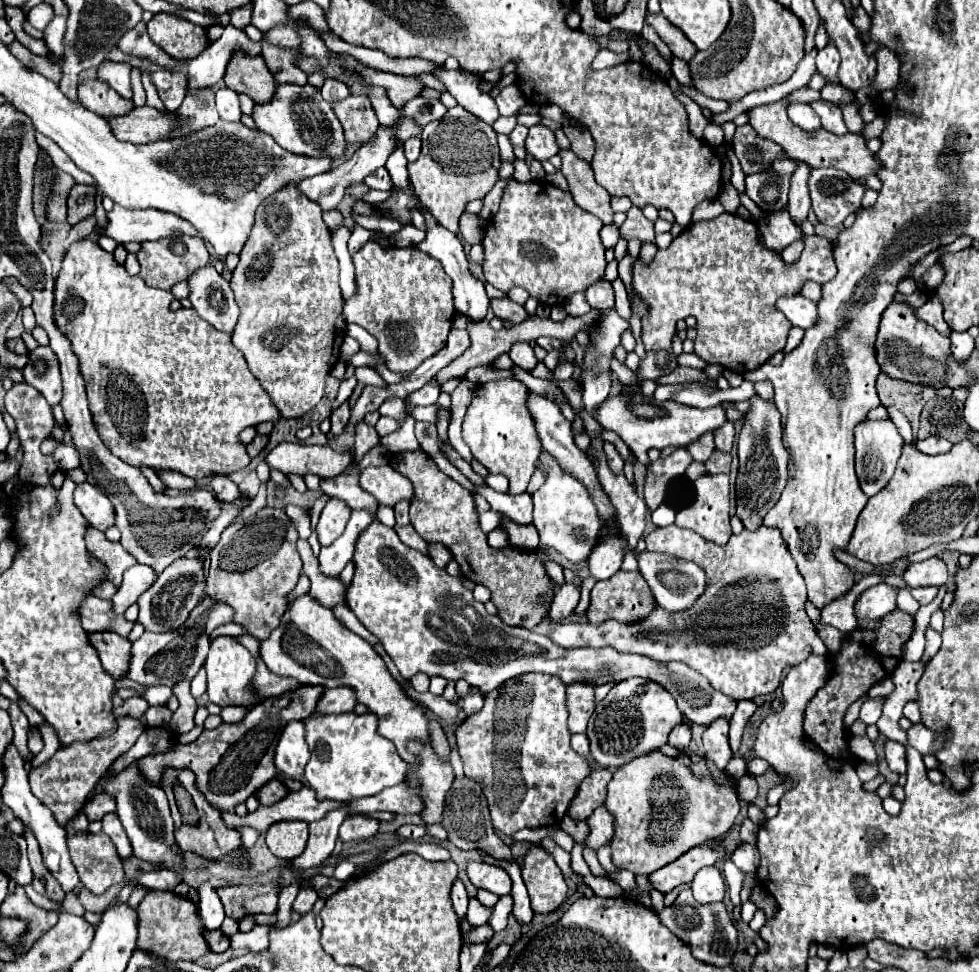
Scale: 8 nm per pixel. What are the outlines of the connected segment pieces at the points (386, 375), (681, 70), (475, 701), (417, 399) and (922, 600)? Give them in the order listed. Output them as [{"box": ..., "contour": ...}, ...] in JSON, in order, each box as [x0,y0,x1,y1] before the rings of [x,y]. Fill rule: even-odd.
[{"box":[374,366,409,384],"contour":[[[374,366],[374,370],[380,374],[380,378],[384,380],[384,382],[389,382],[389,384],[394,384],[402,381],[402,378],[406,378],[409,372],[395,373],[390,372],[386,366]]]},{"box":[672,57,694,87],"contour":[[[677,57],[672,58],[672,74],[680,84],[694,87],[689,66],[684,60]]]},{"box":[462,692,484,716],"contour":[[[470,692],[464,700],[462,700],[462,710],[470,716],[470,714],[474,714],[474,712],[478,712],[480,708],[482,708],[482,704],[484,704],[484,696],[480,696],[478,692]]]},{"box":[404,382,440,416],"contour":[[[428,382],[424,388],[420,388],[420,390],[412,392],[412,394],[408,396],[408,400],[404,402],[404,412],[406,412],[406,416],[412,416],[412,410],[414,410],[416,406],[436,404],[438,396],[440,396],[440,386],[436,386],[436,384],[430,384],[430,382]]]},{"box":[910,586,938,606],"contour":[[[932,586],[932,588],[912,588],[910,592],[912,592],[912,596],[918,600],[920,606],[926,606],[926,604],[930,604],[930,602],[936,598],[938,588],[936,588],[936,586]]]}]

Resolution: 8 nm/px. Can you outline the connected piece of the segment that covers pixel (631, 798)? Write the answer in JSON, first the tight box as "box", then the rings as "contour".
{"box":[604,752,740,876],"contour":[[[650,752],[614,772],[604,806],[614,816],[612,864],[648,876],[690,848],[726,834],[736,822],[740,798],[734,780],[724,780],[724,784],[712,776],[698,780],[680,760],[668,758],[662,752]]]}

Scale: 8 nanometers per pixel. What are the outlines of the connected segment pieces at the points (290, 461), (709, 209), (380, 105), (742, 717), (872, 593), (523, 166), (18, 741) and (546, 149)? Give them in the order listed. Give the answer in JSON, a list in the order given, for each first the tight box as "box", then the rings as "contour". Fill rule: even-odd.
[{"box":[266,444,352,478],"contour":[[[280,444],[276,446],[268,456],[266,456],[266,462],[270,468],[276,468],[276,470],[282,470],[284,474],[318,474],[322,478],[334,478],[338,476],[340,472],[344,472],[350,464],[352,464],[352,454],[350,452],[336,452],[334,448],[330,446],[306,446],[306,444]]]},{"box":[692,199,725,223],"contour":[[[718,199],[706,200],[696,206],[692,213],[692,223],[710,220],[725,212],[724,207]]]},{"box":[370,92,400,126],"contour":[[[370,92],[370,102],[372,106],[376,108],[376,114],[378,114],[378,120],[380,120],[380,126],[392,126],[398,118],[400,118],[400,110],[392,108],[392,104],[388,104],[388,98],[384,98],[384,92]]]},{"box":[730,700,756,752],"contour":[[[750,700],[738,702],[736,714],[734,714],[732,724],[730,724],[730,744],[732,744],[734,752],[738,752],[738,748],[740,748],[740,740],[742,740],[744,726],[746,726],[746,722],[750,720],[750,716],[754,714],[754,710],[756,710],[756,704],[754,704],[754,702],[750,702]]]},{"box":[856,582,896,620],"contour":[[[880,582],[868,590],[864,590],[856,604],[856,618],[858,620],[876,620],[886,616],[888,612],[892,612],[892,608],[896,608],[896,588]]]},{"box":[514,158,530,182],"contour":[[[516,158],[514,166],[516,166],[514,178],[516,178],[518,182],[530,182],[530,170],[528,170],[528,164],[526,164],[524,160],[518,160],[518,158]]]},{"box":[8,709,30,762],"contour":[[[8,709],[11,724],[14,730],[13,744],[16,746],[24,762],[28,762],[29,749],[27,745],[28,728],[30,724],[21,709]]]},{"box":[526,124,560,160],"contour":[[[538,124],[538,126],[532,126],[530,132],[528,132],[528,138],[526,138],[526,150],[534,154],[536,160],[548,160],[550,156],[558,154],[560,148],[556,144],[556,136],[550,128]]]}]

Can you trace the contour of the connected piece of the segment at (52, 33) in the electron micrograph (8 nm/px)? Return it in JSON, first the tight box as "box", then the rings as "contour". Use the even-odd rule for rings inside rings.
{"box":[42,15,67,62],"contour":[[[55,15],[52,22],[44,28],[42,40],[46,42],[48,54],[54,62],[62,62],[64,56],[64,34],[66,34],[67,17]]]}

